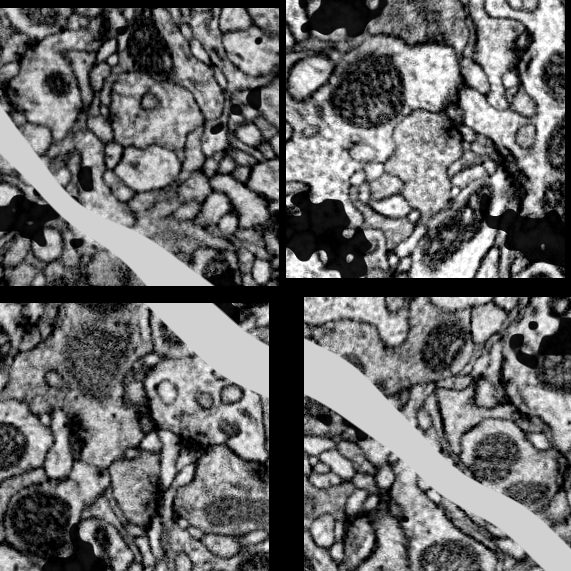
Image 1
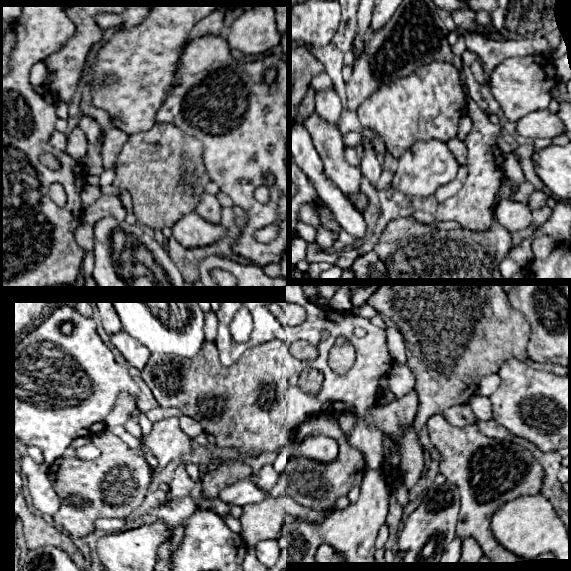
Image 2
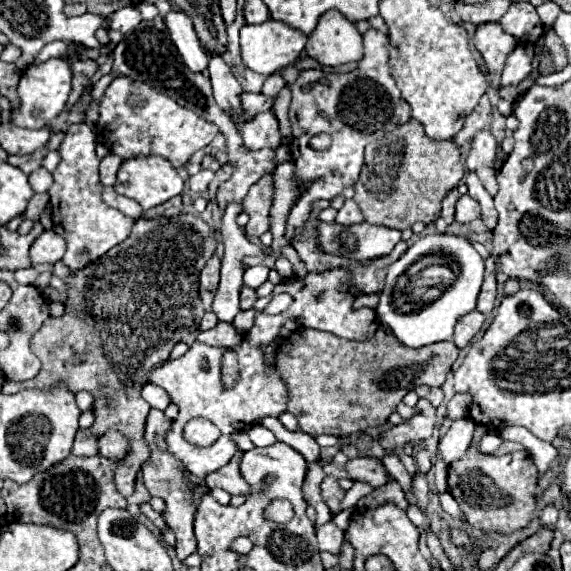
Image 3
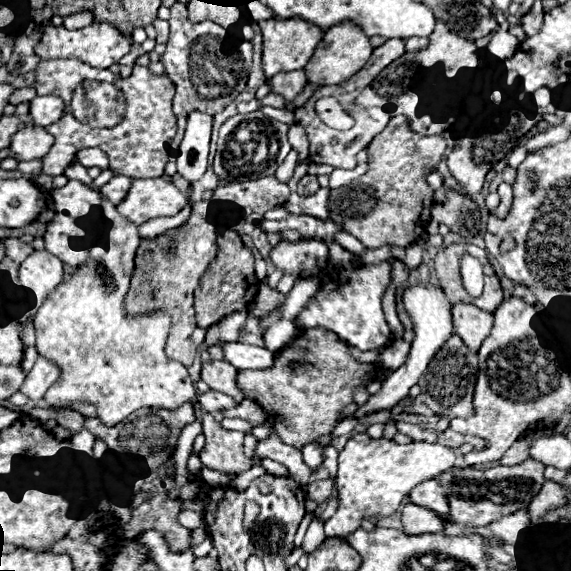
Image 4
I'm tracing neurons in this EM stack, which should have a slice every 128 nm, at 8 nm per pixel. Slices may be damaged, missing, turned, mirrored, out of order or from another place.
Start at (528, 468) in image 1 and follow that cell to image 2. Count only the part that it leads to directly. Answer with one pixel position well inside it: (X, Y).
(101, 488)

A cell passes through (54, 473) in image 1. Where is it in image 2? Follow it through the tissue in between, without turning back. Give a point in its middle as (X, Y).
(480, 405)

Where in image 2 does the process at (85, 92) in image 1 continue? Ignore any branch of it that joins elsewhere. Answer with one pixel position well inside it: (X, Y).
(490, 52)

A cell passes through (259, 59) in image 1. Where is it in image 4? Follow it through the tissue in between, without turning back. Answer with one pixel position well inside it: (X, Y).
(289, 44)

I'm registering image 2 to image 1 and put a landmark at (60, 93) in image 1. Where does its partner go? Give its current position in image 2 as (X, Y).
(512, 87)

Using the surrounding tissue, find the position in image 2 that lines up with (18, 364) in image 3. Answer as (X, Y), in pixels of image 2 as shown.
(554, 356)

